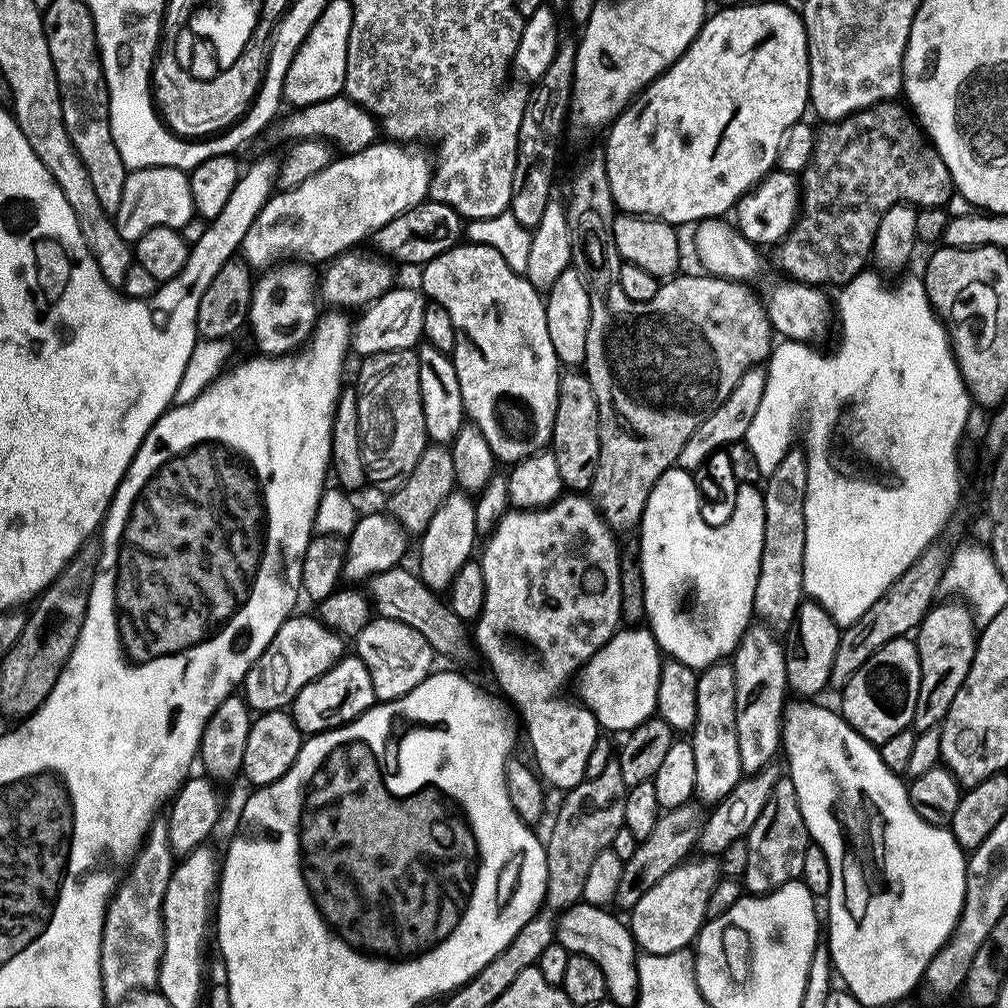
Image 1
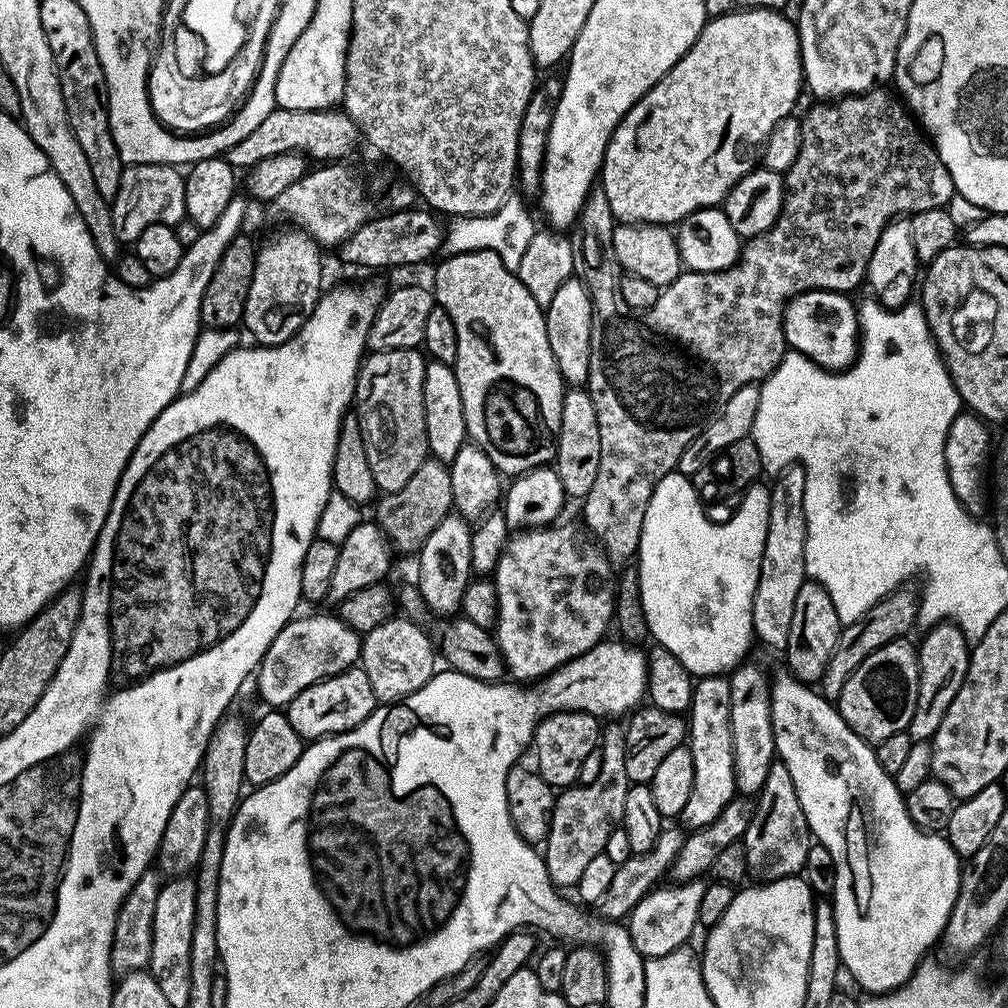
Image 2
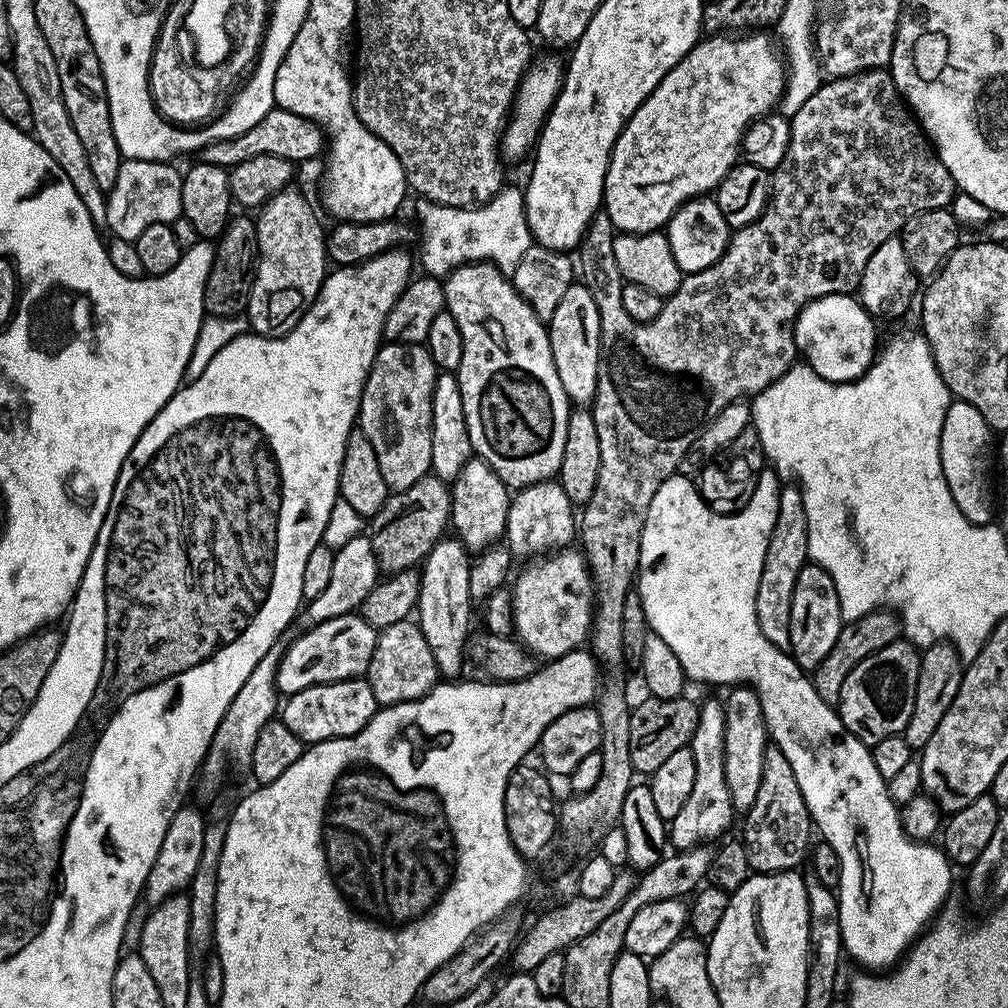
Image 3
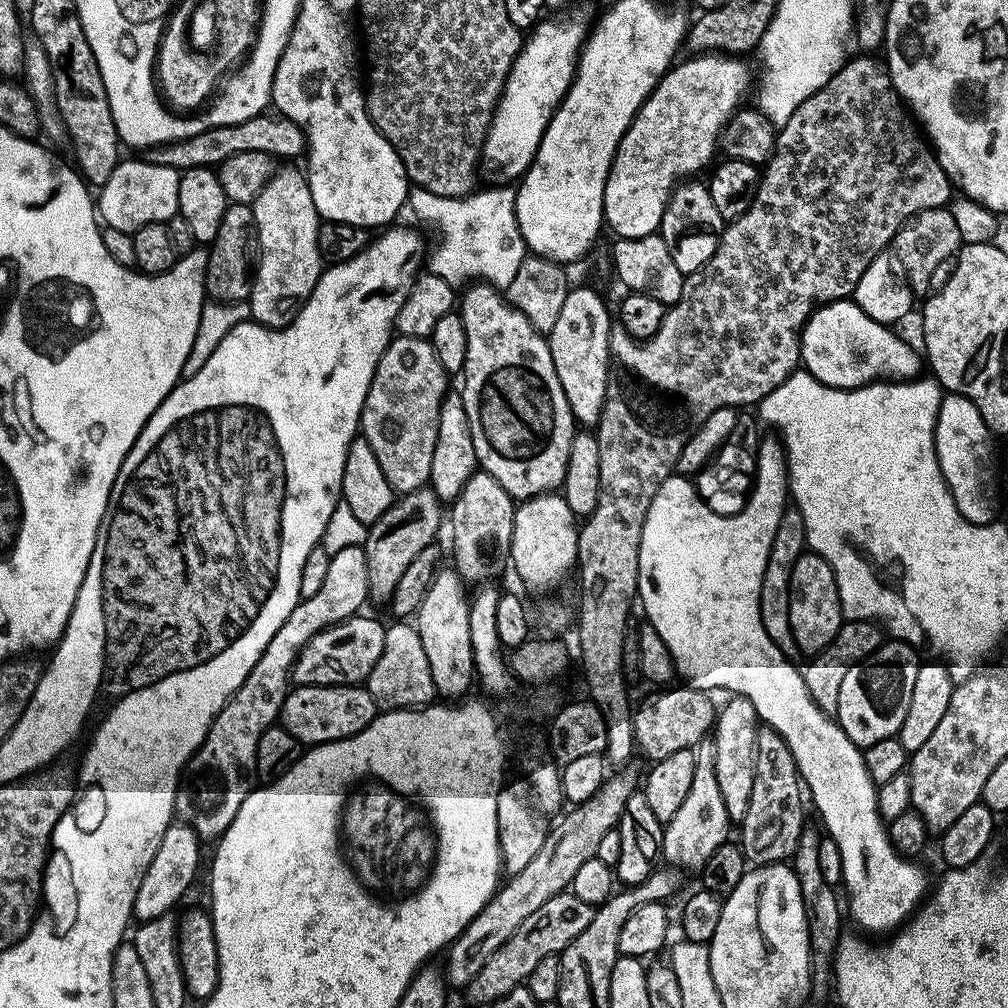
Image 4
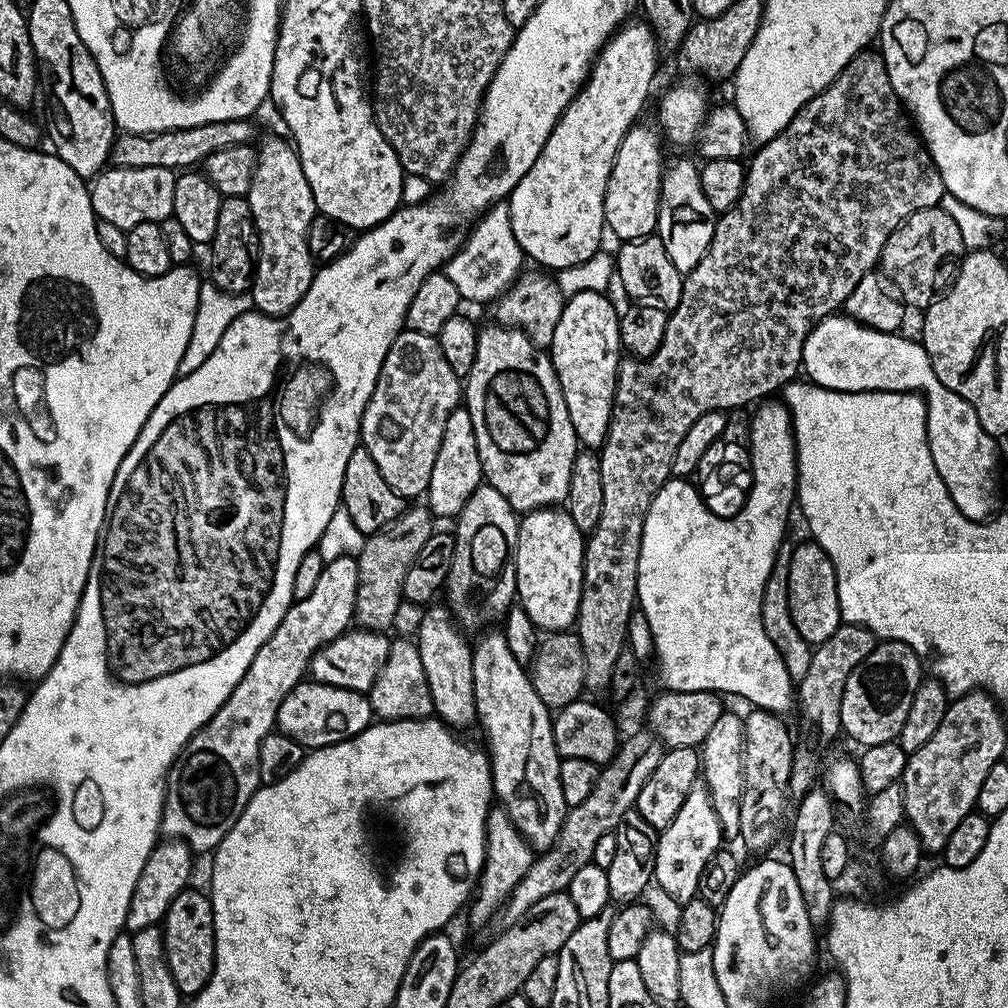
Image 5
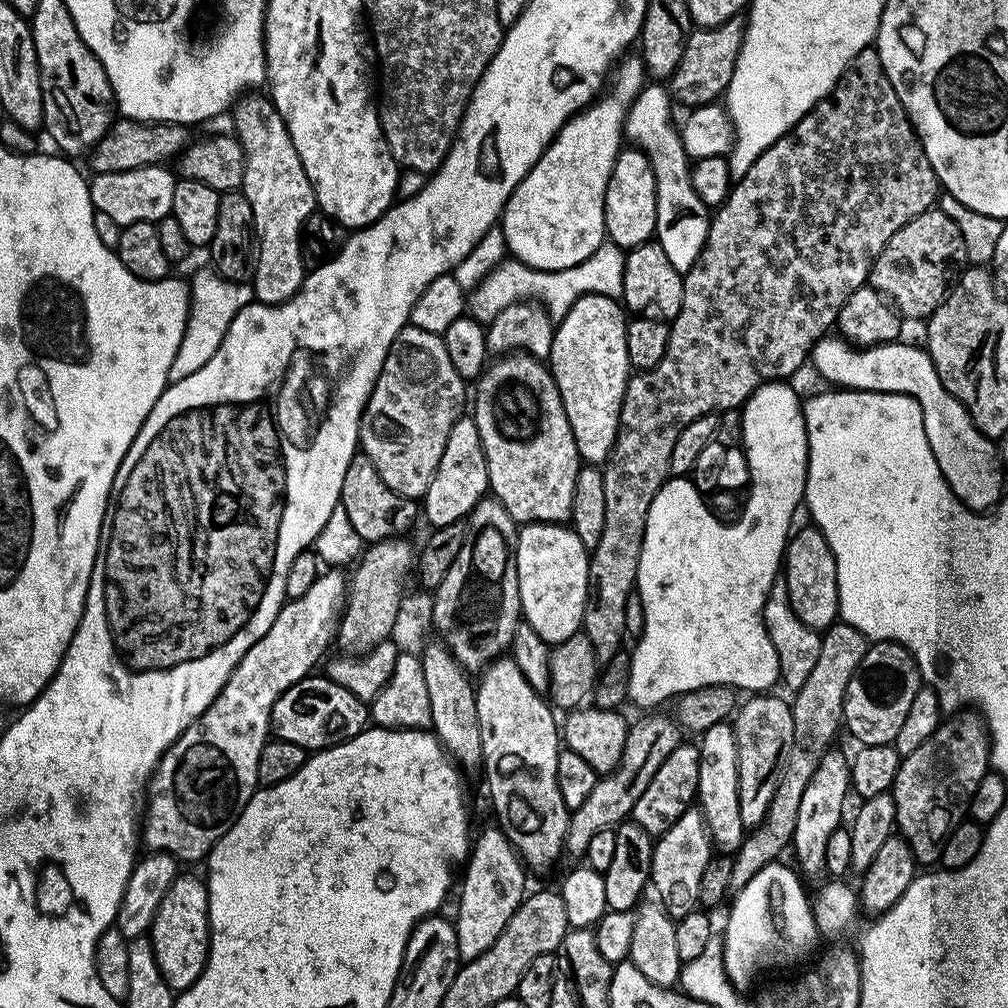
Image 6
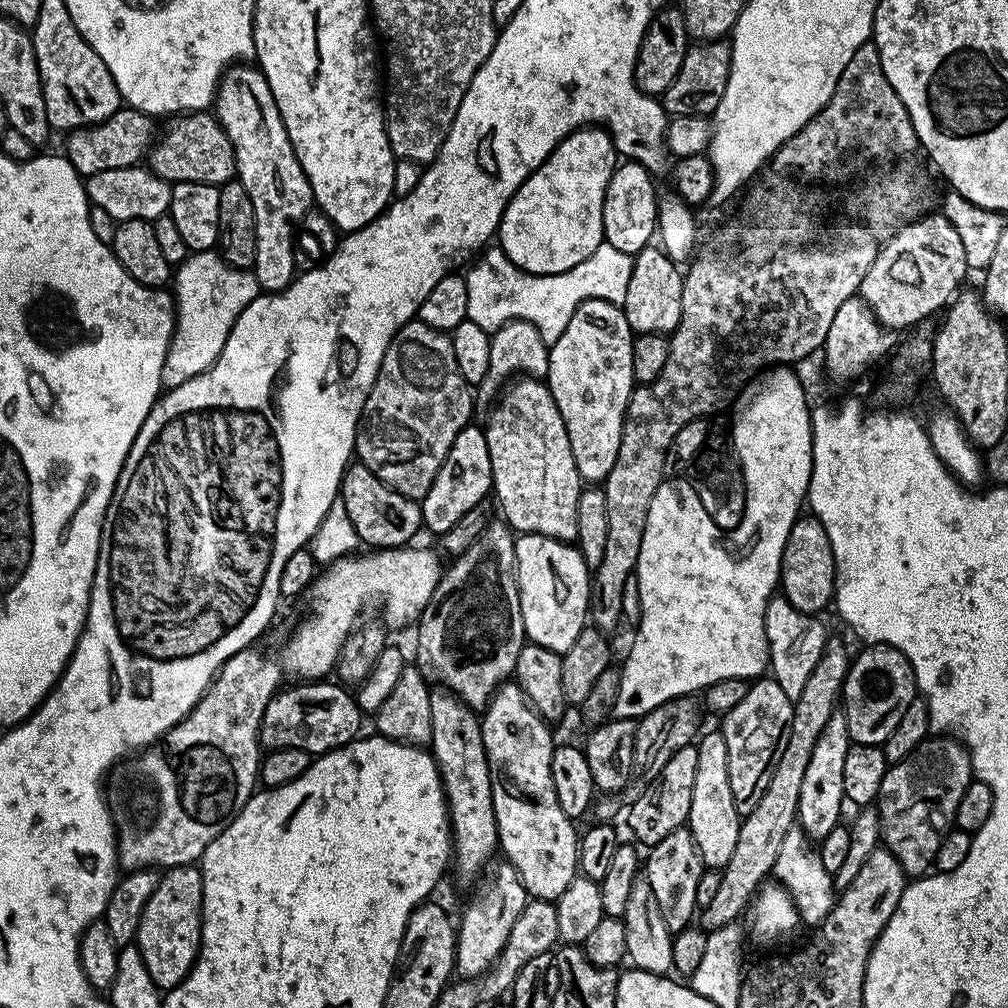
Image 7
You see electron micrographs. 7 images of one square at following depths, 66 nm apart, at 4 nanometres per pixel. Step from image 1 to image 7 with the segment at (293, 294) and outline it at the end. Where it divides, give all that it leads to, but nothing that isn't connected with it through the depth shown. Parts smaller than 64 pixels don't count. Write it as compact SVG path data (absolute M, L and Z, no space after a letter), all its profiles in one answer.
M240 62L225 71L220 77L220 84L216 87L214 115L222 126L226 138L230 138L230 146L234 146L236 176L240 184L246 186L246 194L250 194L250 202L254 202L258 242L258 250L254 254L256 280L265 293L280 292L292 283L298 272L294 262L296 230L304 215L308 213L308 209L313 207L312 187L294 154L290 134L286 134L282 114L278 114L278 102L274 102L274 94L270 94L270 86L259 67Z

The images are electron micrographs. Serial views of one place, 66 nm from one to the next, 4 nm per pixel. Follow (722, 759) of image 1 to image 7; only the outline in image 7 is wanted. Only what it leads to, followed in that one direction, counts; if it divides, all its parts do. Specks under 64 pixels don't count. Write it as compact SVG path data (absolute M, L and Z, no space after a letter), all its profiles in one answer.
M682 827L674 830L674 834L662 838L662 842L651 845L649 852L652 853L648 856L647 887L652 888L654 892L666 926L673 933L681 932L689 927L691 920L688 919L691 918L692 911L694 916L698 908L696 881L702 868L700 851L696 848L691 832L687 827Z

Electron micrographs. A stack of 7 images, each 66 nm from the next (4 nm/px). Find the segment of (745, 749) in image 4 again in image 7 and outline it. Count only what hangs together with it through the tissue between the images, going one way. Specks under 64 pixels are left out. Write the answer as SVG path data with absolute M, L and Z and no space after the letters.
M716 730L703 736L704 733L695 745L698 750L698 771L694 777L694 794L686 827L700 851L701 861L709 869L722 870L730 862L730 854L734 854L734 842L738 842L741 817L737 813L730 790L730 770L724 733Z

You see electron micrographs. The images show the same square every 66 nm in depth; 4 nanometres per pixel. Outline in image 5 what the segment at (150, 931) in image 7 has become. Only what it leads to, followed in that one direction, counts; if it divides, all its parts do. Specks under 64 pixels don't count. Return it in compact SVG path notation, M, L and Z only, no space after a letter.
M195 886L182 889L170 902L162 921L166 964L181 997L191 998L199 994L210 982L210 974L216 961L216 931L214 930L214 910L207 891L199 892Z

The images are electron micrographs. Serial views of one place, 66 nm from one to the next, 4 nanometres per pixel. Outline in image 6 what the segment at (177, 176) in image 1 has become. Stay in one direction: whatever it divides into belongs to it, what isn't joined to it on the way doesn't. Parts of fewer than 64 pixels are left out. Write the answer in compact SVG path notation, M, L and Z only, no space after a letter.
M151 164L138 170L102 172L91 177L88 192L92 196L92 207L97 212L114 218L121 226L134 222L155 222L169 215L174 202L174 186L177 177L172 176L171 167Z

